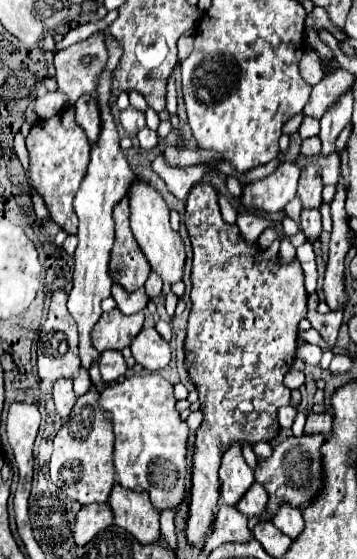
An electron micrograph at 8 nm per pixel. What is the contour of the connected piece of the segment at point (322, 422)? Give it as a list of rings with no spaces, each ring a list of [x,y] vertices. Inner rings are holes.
[[[310,412],[308,420],[306,420],[304,434],[324,434],[324,436],[328,436],[330,430],[332,430],[330,426],[332,426],[332,414],[328,414],[328,412],[324,412],[324,414]]]

